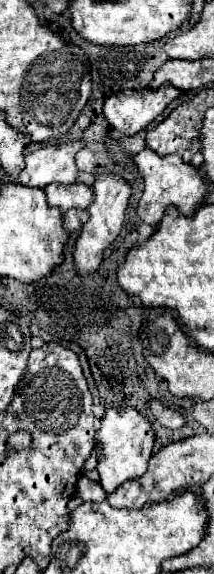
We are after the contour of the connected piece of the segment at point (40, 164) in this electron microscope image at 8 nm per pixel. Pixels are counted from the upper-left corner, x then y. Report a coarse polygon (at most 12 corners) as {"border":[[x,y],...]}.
{"border":[[84,145],[40,147],[18,175],[24,187],[70,185],[74,155]]}

